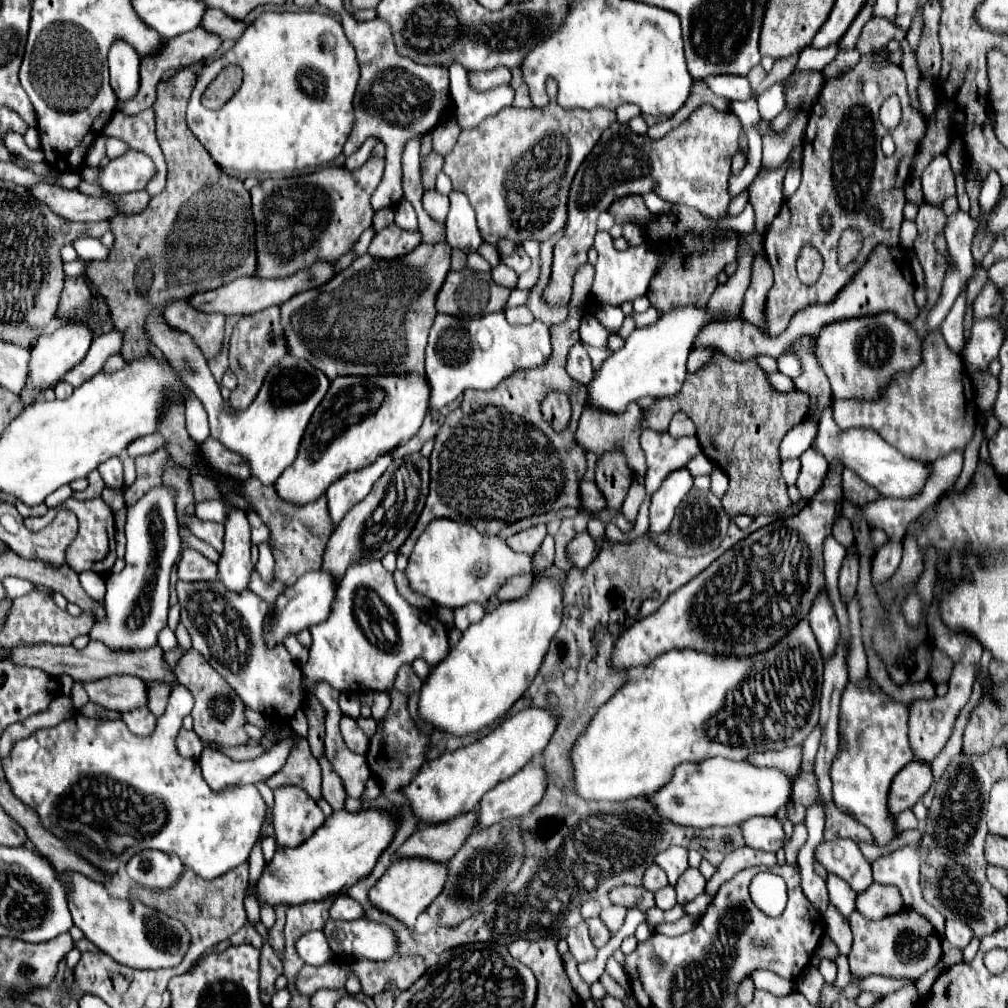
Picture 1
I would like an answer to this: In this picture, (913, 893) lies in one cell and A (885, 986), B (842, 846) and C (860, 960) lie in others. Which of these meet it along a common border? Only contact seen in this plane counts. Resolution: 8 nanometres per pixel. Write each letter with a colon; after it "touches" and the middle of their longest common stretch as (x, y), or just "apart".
A: apart
B: touches (871, 872)
C: touches (925, 919)

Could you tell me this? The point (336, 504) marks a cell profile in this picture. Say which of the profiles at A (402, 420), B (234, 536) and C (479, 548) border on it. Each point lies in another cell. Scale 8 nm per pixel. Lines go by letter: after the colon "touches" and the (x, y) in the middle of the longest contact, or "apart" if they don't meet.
A: touches (355, 470)
B: apart
C: apart

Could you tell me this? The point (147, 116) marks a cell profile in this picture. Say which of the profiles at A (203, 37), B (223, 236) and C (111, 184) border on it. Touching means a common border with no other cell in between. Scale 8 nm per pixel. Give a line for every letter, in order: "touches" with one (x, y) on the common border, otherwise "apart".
A: touches (137, 113)
B: touches (162, 153)
C: touches (150, 159)

